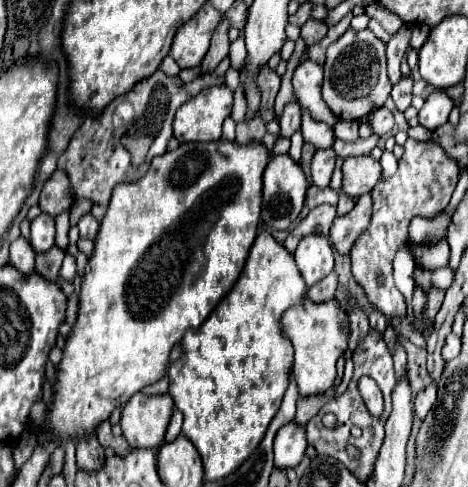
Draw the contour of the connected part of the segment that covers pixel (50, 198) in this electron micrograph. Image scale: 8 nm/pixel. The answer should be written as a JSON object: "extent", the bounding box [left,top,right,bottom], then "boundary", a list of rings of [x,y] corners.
{"extent":[39,170,73,216],"boundary":[[[55,170],[53,176],[45,182],[41,198],[39,198],[39,208],[47,212],[49,216],[59,216],[61,212],[67,212],[73,204],[73,196],[69,192],[69,180],[63,170]]]}

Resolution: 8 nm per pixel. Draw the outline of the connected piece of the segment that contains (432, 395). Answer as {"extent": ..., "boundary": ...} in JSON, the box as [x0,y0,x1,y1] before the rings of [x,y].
{"extent":[415,384,437,420],"boundary":[[[429,384],[427,388],[423,388],[417,396],[415,396],[415,414],[425,420],[425,416],[433,410],[437,402],[437,388],[433,384]]]}

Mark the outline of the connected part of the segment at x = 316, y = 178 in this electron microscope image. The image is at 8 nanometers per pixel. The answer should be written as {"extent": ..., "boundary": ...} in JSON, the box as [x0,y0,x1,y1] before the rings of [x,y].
{"extent":[311,148,335,188],"boundary":[[[331,148],[325,150],[315,150],[313,160],[311,160],[311,174],[313,174],[313,184],[319,188],[327,188],[333,168],[335,168],[335,152]]]}

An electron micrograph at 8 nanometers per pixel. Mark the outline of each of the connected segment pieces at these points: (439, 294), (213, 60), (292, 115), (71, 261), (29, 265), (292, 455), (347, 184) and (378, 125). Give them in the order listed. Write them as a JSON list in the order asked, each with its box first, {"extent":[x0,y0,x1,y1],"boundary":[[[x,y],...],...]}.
[{"extent":[425,288,445,320],"boundary":[[[429,288],[425,290],[427,292],[427,306],[425,306],[425,318],[433,320],[435,314],[439,312],[441,308],[441,302],[443,302],[443,296],[445,296],[445,290],[437,290],[437,288]]]},{"extent":[201,20,229,74],"boundary":[[[223,20],[223,24],[219,24],[219,28],[213,32],[211,38],[211,48],[207,52],[207,56],[201,62],[201,72],[209,74],[229,52],[229,40],[227,40],[227,30],[229,30],[229,20]]]},{"extent":[279,102,301,138],"boundary":[[[289,102],[283,108],[283,112],[279,116],[279,124],[281,124],[281,134],[285,138],[289,138],[291,132],[295,132],[295,128],[301,126],[301,106],[299,106],[299,102]]]},{"extent":[59,254,77,282],"boundary":[[[65,254],[65,260],[61,264],[61,270],[59,270],[59,278],[61,280],[67,280],[67,282],[73,282],[77,276],[77,264],[75,264],[75,258],[71,254]]]},{"extent":[11,236,35,274],"boundary":[[[23,236],[11,242],[11,266],[19,268],[19,272],[23,274],[35,270],[35,250]]]},{"extent":[275,420,307,468],"boundary":[[[295,420],[279,428],[275,436],[275,466],[289,468],[297,466],[307,450],[305,426],[299,426]]]},{"extent":[343,156,381,198],"boundary":[[[351,156],[343,162],[343,192],[359,198],[381,180],[381,164],[371,156]]]},{"extent":[371,108,393,136],"boundary":[[[379,108],[373,116],[371,116],[371,128],[375,134],[383,136],[387,132],[391,132],[393,128],[393,112],[389,108]]]}]

